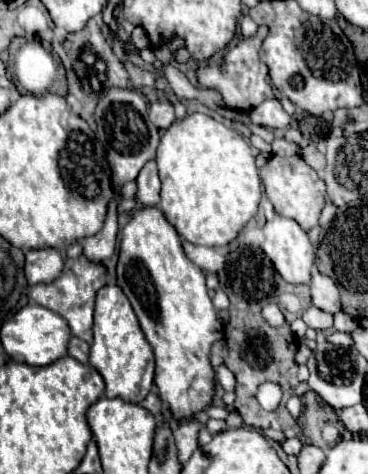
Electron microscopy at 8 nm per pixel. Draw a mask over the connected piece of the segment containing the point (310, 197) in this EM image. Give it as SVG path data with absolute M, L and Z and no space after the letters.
M271 156L267 164L259 170L261 180L265 184L265 194L273 202L275 210L281 216L293 218L303 230L311 230L317 226L319 214L325 206L325 182L319 178L319 174L305 164L301 156Z

